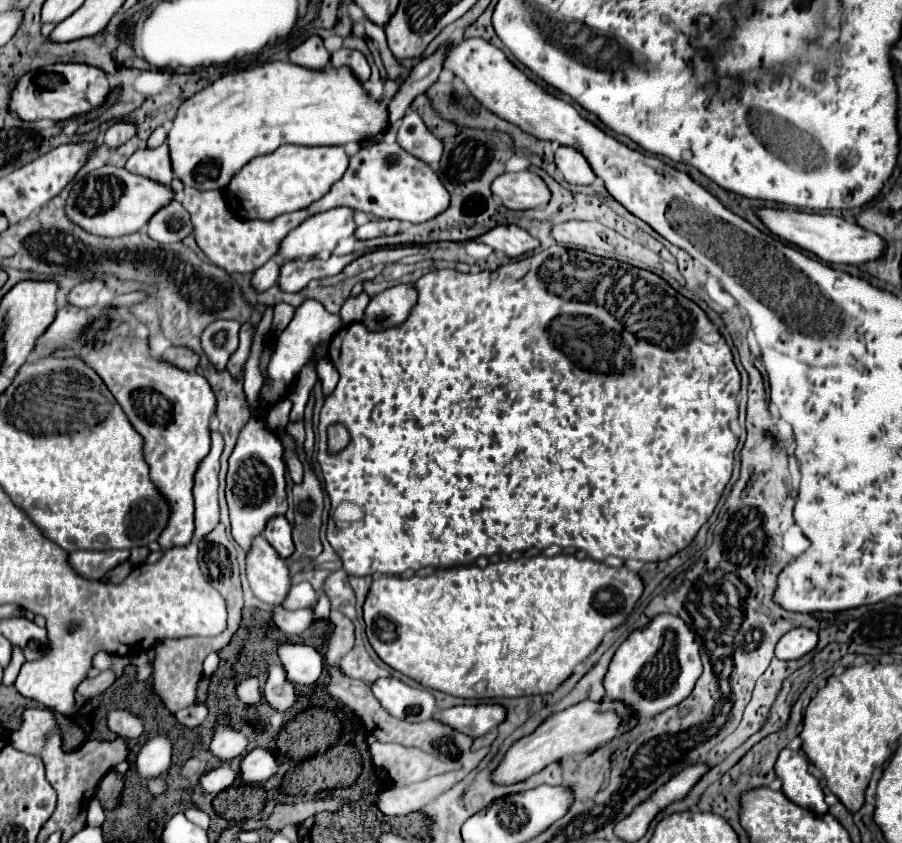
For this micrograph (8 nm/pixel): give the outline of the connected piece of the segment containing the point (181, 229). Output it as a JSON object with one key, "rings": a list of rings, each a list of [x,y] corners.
{"rings":[[[172,200],[166,208],[156,212],[148,222],[148,236],[160,244],[182,242],[192,234],[190,214],[182,208],[178,200]]]}

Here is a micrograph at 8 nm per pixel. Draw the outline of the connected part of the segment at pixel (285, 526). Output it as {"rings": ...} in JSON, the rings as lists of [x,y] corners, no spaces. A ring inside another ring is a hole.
{"rings":[[[284,516],[270,518],[264,528],[264,538],[270,542],[270,546],[278,552],[280,558],[290,558],[294,554],[294,542],[292,542],[292,526]]]}

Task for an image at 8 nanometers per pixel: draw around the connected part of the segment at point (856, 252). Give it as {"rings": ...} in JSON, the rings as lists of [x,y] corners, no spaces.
{"rings":[[[758,208],[756,216],[760,222],[778,238],[816,254],[820,260],[828,264],[844,262],[844,264],[864,264],[882,256],[886,242],[880,236],[856,226],[854,222],[846,222],[838,216],[816,214],[816,212],[800,212],[800,210],[782,210],[782,208]]]}

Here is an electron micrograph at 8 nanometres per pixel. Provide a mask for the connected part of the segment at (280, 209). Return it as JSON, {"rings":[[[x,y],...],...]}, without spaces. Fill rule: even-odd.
{"rings":[[[280,146],[270,154],[250,160],[224,188],[230,208],[244,220],[272,220],[280,214],[302,210],[320,200],[348,168],[348,154],[342,146]]]}

